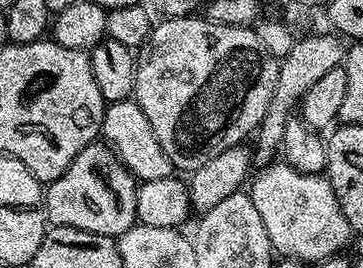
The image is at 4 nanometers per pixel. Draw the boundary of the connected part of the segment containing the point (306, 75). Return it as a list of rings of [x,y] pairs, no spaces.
[[[337,33],[329,34],[318,35],[315,39],[310,35],[304,36],[303,39],[302,36],[295,38],[292,49],[280,60],[276,89],[272,89],[272,101],[268,101],[266,115],[256,132],[258,148],[255,146],[252,151],[252,163],[255,168],[265,169],[279,158],[286,123],[299,108],[304,93],[308,93],[308,89],[312,89],[312,85],[316,85],[316,81],[320,81],[320,77],[325,77],[331,69],[345,64],[347,40]]]

